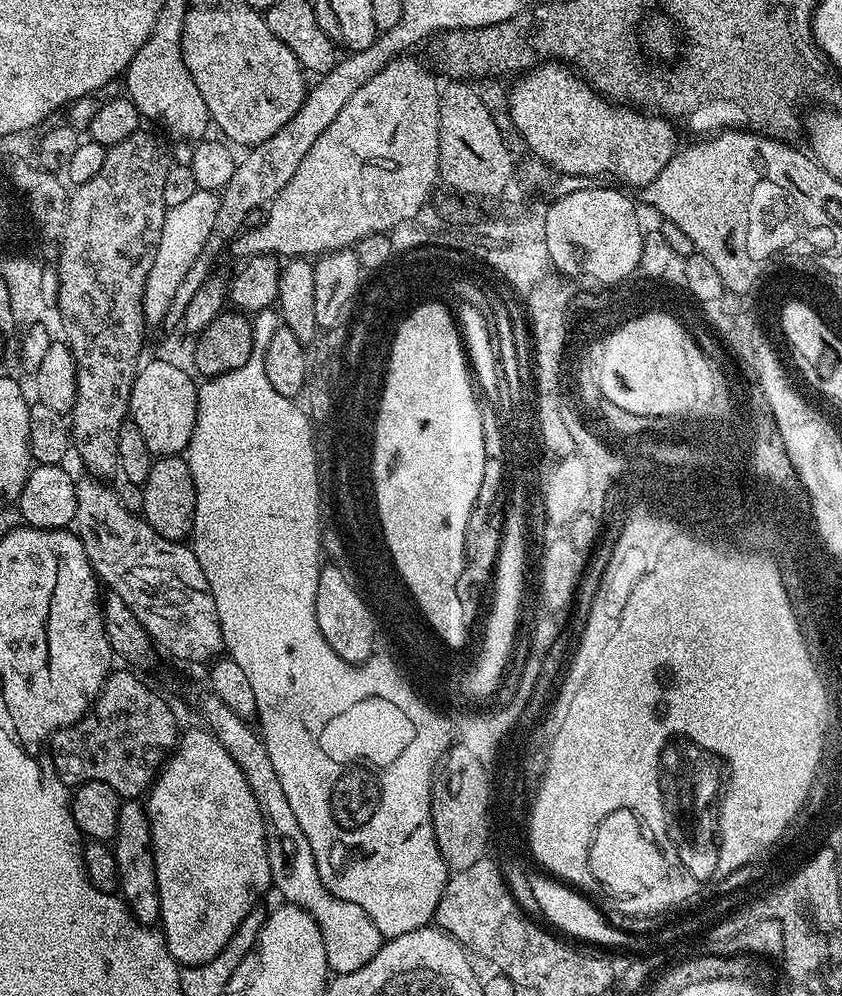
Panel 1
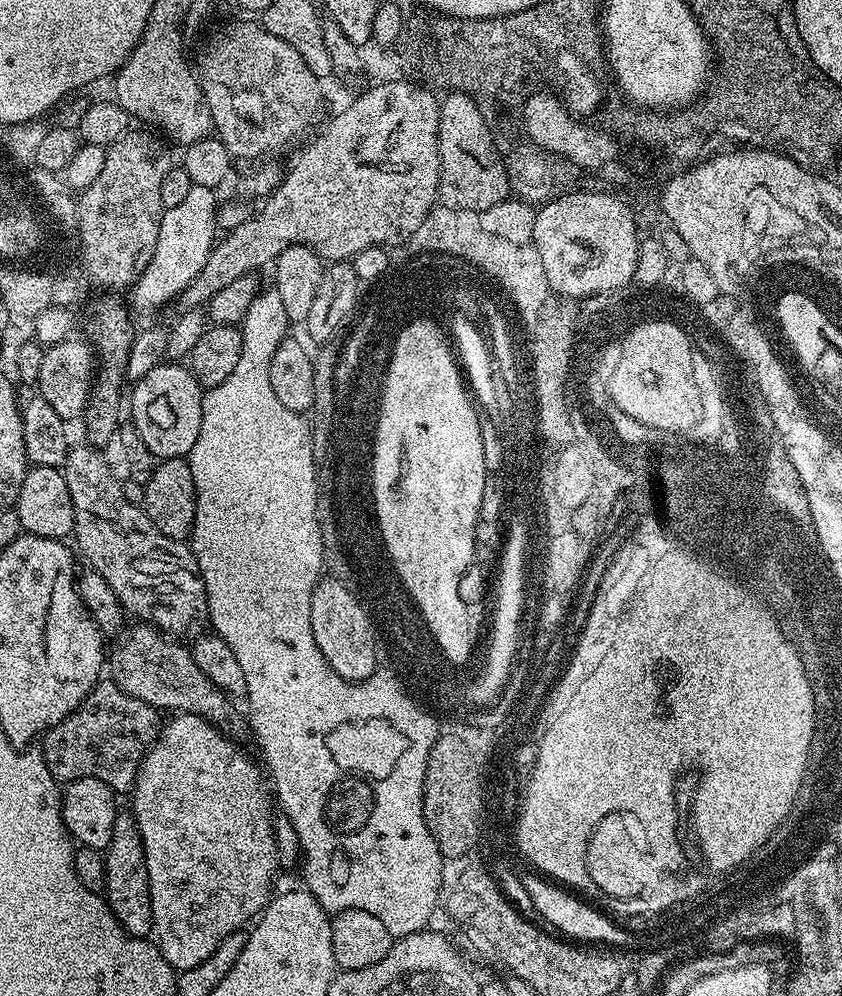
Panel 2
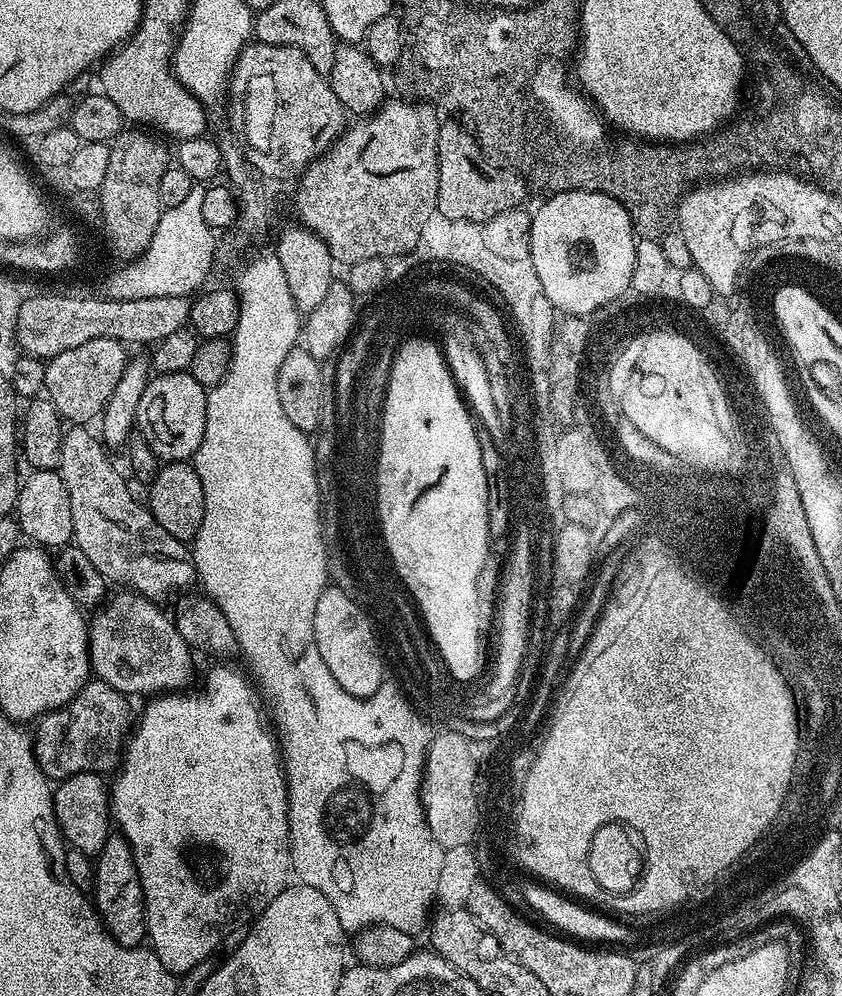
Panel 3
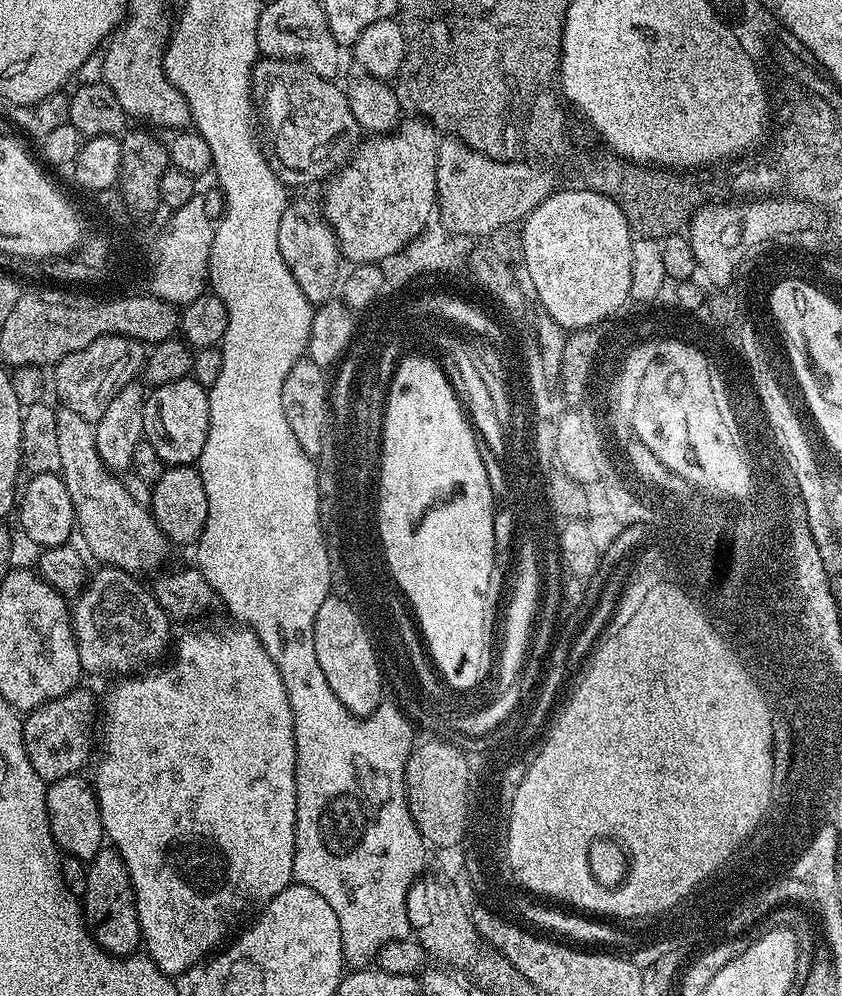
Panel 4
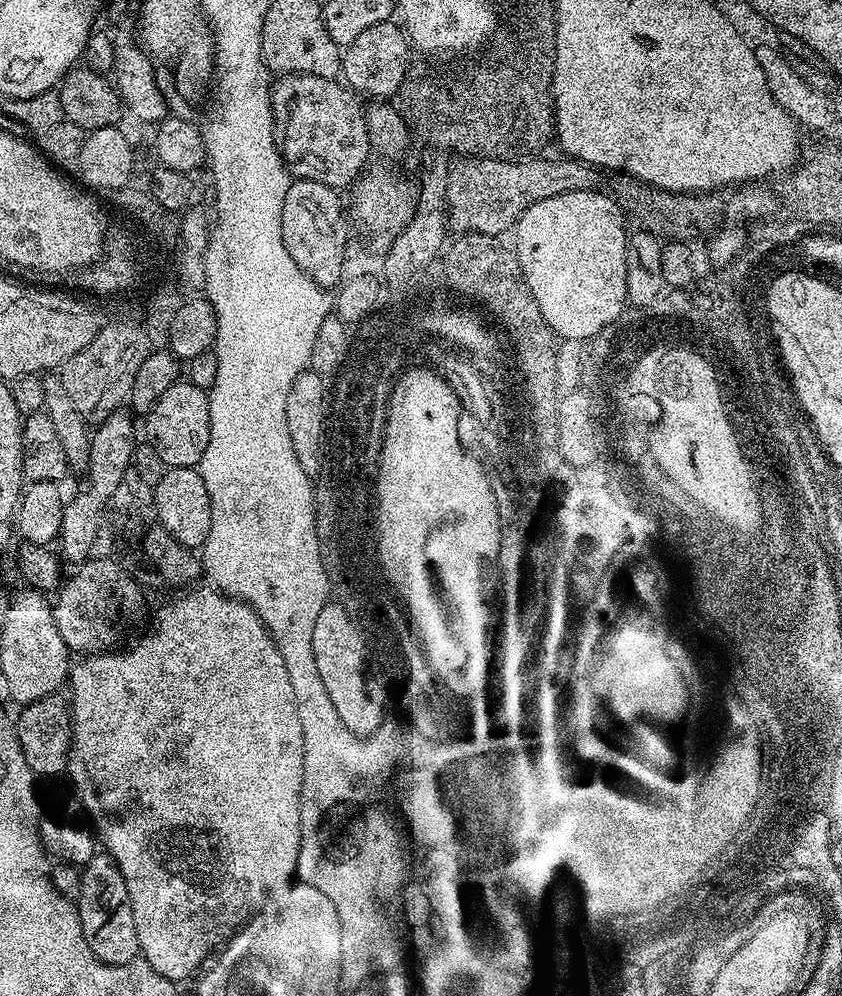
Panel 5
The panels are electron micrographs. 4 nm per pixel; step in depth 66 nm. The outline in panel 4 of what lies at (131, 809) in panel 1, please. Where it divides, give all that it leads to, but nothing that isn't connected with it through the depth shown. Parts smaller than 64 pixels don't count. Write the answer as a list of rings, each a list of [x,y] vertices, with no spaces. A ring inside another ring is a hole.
[[[105,846],[94,854],[94,858],[87,861],[88,873],[86,874],[86,894],[82,897],[84,909],[84,923],[88,926],[96,945],[106,950],[112,956],[131,956],[141,947],[140,923],[138,922],[138,910],[134,890],[130,882],[130,874],[122,862],[122,858],[116,853],[116,849]]]

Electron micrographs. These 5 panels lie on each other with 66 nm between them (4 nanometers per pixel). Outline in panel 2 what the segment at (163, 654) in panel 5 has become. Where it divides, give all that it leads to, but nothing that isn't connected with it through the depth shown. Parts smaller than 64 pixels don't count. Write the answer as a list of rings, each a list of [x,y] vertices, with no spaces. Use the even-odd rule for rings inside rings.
[[[176,714],[171,719],[169,724],[167,721],[161,727],[160,735],[156,737],[156,743],[149,748],[148,753],[144,756],[144,761],[140,764],[140,773],[137,774],[136,784],[130,793],[130,799],[132,799],[130,811],[142,834],[142,846],[146,854],[146,874],[150,886],[154,943],[160,949],[162,958],[166,958],[168,965],[177,973],[182,973],[198,966],[198,962],[206,962],[206,958],[210,958],[210,954],[214,954],[214,950],[218,950],[218,946],[222,946],[222,942],[227,936],[241,931],[249,921],[259,917],[274,895],[272,883],[276,880],[278,865],[273,828],[274,804],[270,799],[270,788],[266,783],[266,776],[261,765],[257,761],[256,765],[242,749],[236,748],[235,742],[237,741],[231,735],[219,732],[215,724],[210,723],[209,720],[187,714]]]

